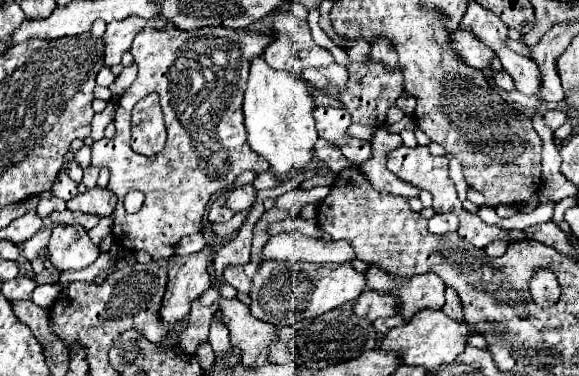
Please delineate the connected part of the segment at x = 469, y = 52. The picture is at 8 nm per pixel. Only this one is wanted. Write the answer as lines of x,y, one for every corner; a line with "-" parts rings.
457,30
457,34
453,34
453,42
455,42
455,50
459,54
459,58
479,70
489,68
491,60
495,58
495,52
491,52
491,48
487,48
473,32

